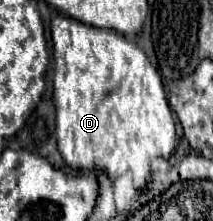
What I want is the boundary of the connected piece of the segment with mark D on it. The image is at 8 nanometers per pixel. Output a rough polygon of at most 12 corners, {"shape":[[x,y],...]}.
{"shape":[[55,17],[57,147],[73,169],[169,159],[175,121],[145,53]]}

